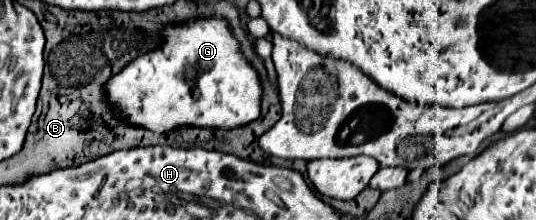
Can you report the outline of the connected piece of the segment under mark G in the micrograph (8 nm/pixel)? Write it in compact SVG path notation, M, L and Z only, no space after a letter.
M200 19L180 27L166 27L166 45L160 51L134 59L106 87L118 119L142 125L154 133L184 123L198 127L232 129L258 119L260 81L244 61L238 41L224 19Z

